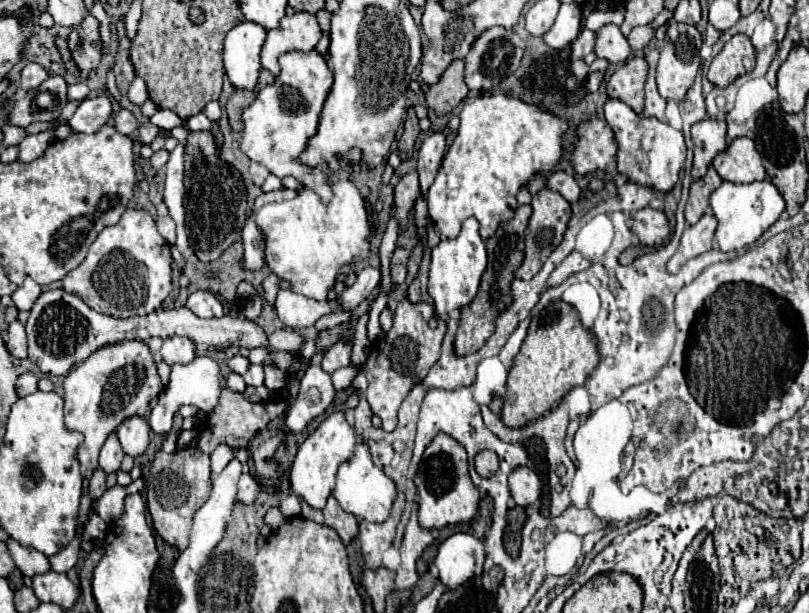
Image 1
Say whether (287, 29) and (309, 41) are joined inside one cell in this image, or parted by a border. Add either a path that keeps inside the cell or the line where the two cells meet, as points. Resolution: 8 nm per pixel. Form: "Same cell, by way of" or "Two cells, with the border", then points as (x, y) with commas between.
Same cell, by way of (296, 40)

